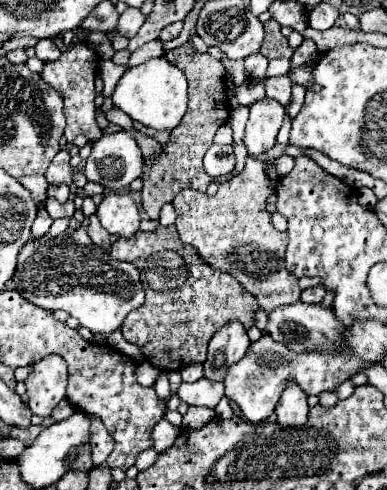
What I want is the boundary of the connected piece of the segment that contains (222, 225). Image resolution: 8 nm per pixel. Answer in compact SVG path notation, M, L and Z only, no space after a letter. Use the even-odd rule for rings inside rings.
M247 153L245 169L221 183L213 197L187 189L177 193L173 199L179 239L195 247L203 261L207 261L213 269L231 273L259 301L259 307L265 313L271 313L275 307L297 303L301 295L297 277L287 273L283 265L287 233L273 227L271 213L265 209L265 201L273 193L275 183L263 173L261 161Z

